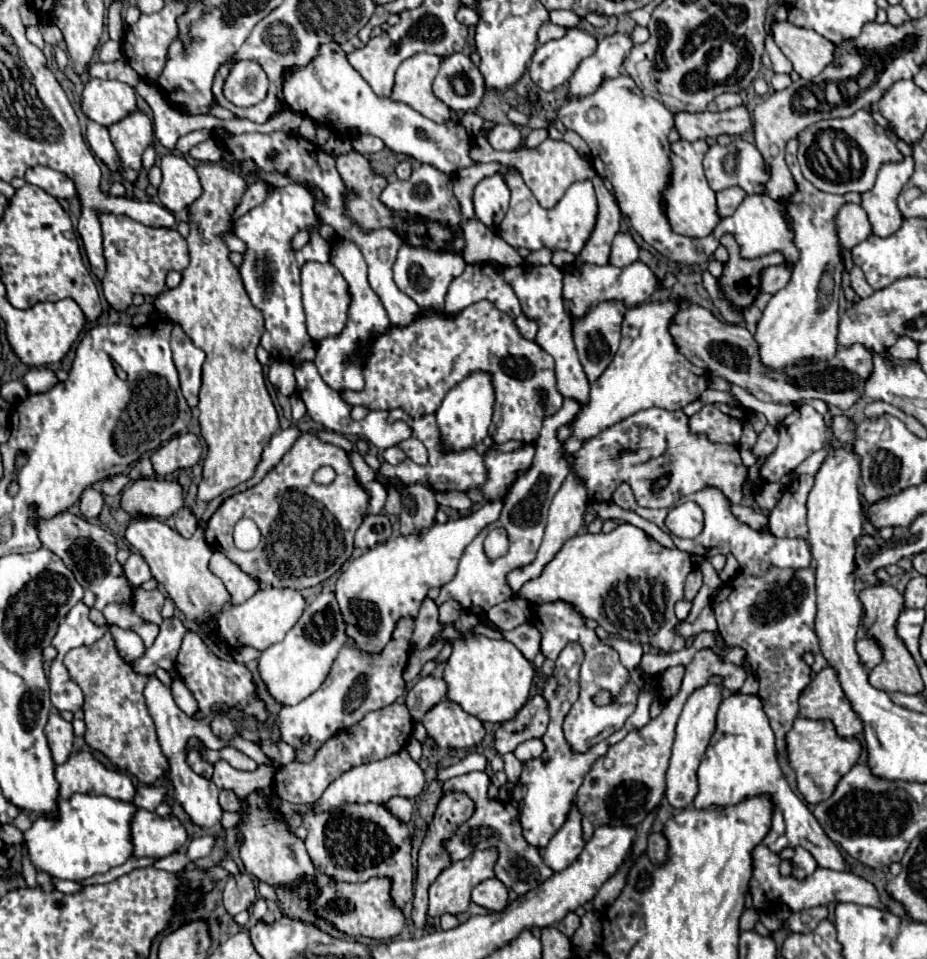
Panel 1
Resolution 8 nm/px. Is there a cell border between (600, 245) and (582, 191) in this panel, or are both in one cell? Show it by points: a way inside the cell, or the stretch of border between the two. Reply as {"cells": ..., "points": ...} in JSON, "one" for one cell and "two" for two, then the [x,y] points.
{"cells":"two","points":[[577,256],[582,252],[586,241],[588,241],[596,226],[599,211],[596,192],[591,181]]}

